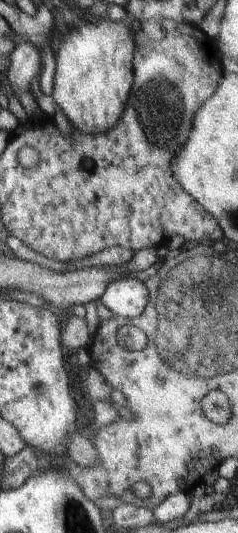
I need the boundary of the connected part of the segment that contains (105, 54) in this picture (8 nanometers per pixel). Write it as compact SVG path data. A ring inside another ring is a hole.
M108 17L101 22L85 21L75 31L64 36L57 48L54 87L50 95L53 96L56 108L64 112L72 128L77 131L93 135L111 130L119 122L124 108L131 100L134 88L134 35L129 33L129 24L131 22L127 18L124 23L114 22Z

